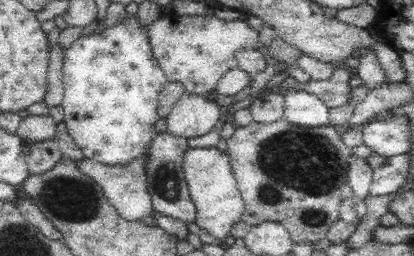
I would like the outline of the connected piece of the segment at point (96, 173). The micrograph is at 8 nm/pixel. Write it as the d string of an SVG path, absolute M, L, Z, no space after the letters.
M141 154L137 159L122 166L105 165L85 157L79 160L77 165L83 174L87 174L101 186L105 197L125 220L141 220L148 213L151 213L152 203L151 194L147 191L147 174L145 173L147 156L145 154Z

